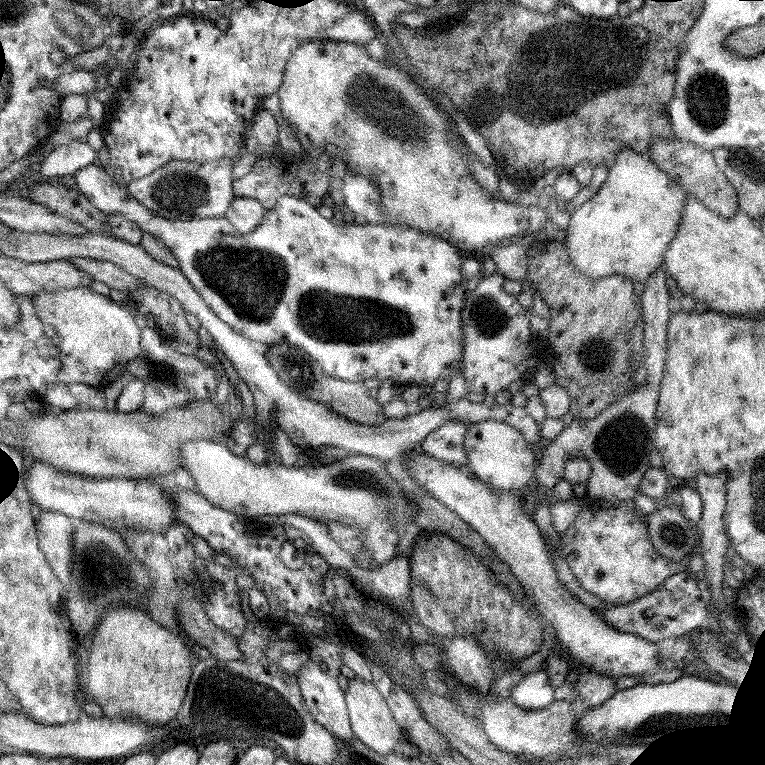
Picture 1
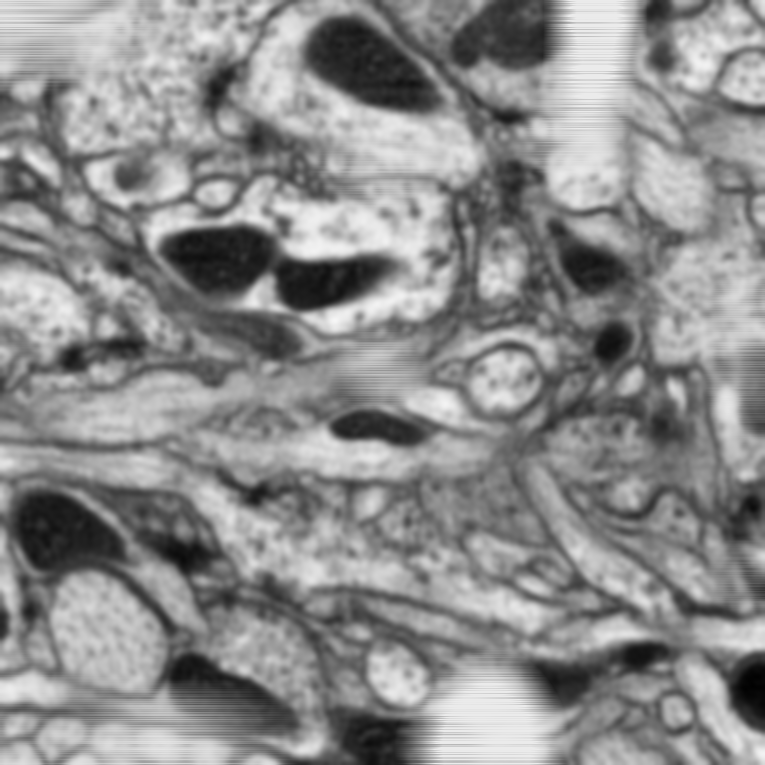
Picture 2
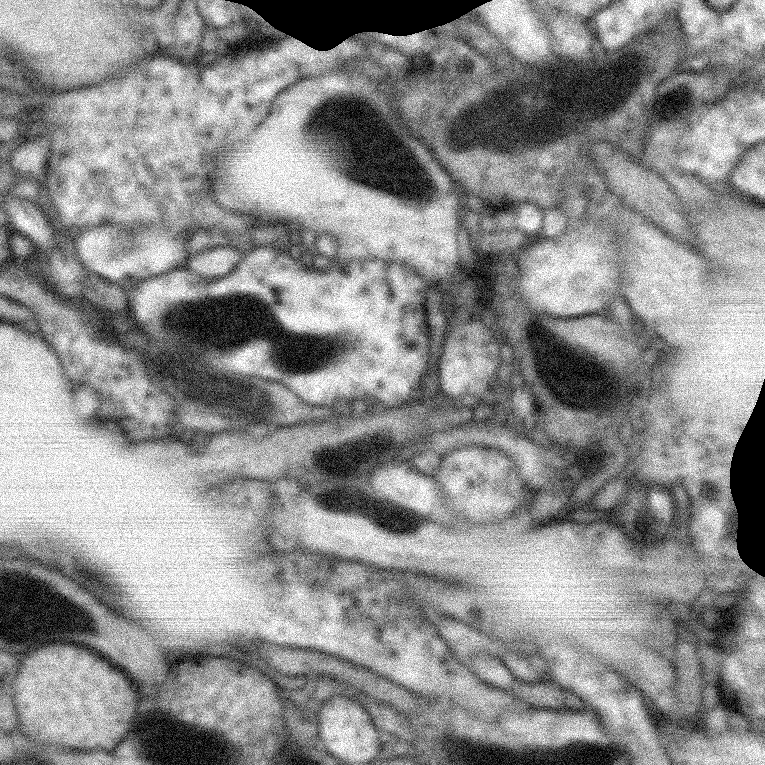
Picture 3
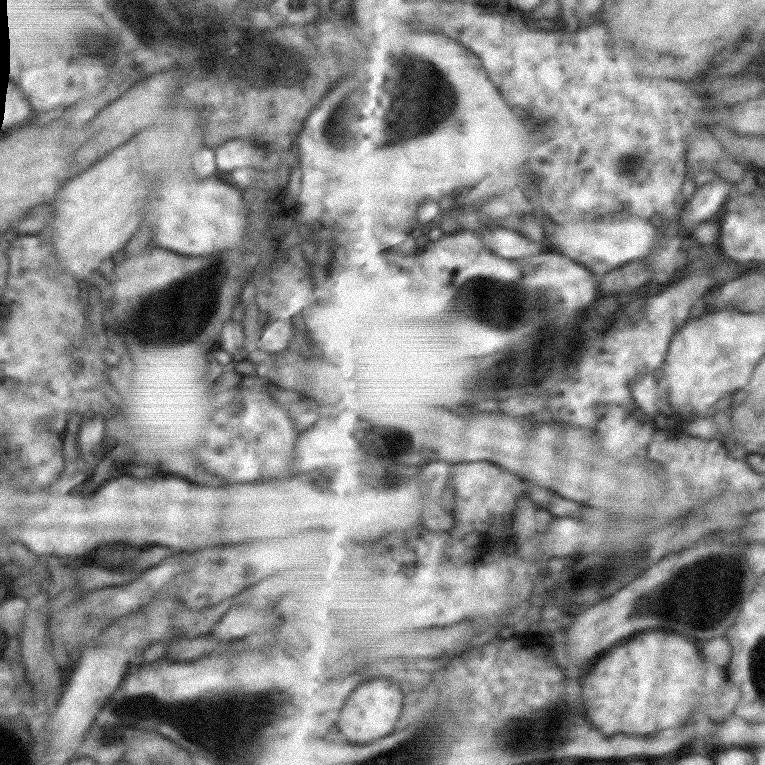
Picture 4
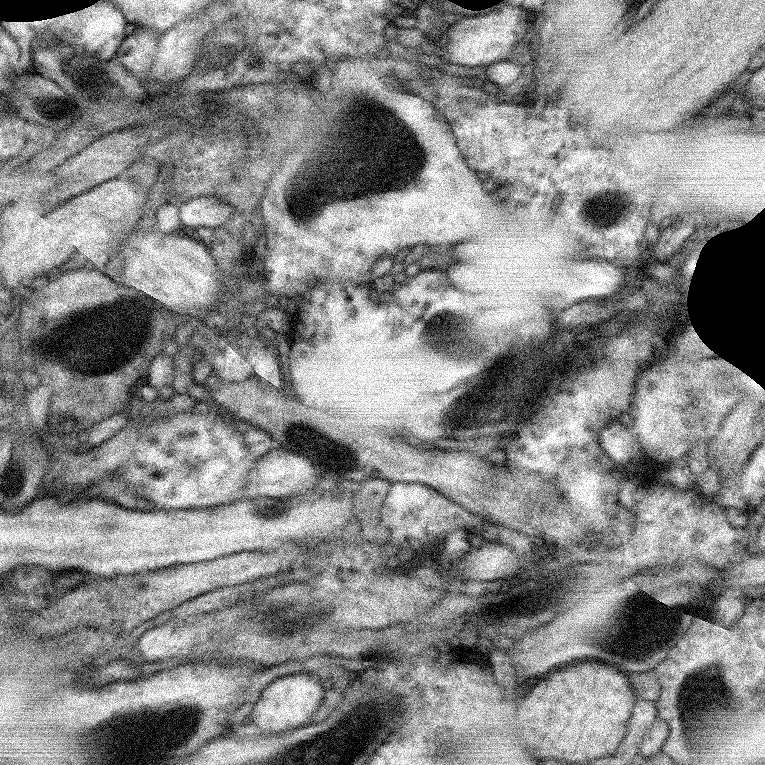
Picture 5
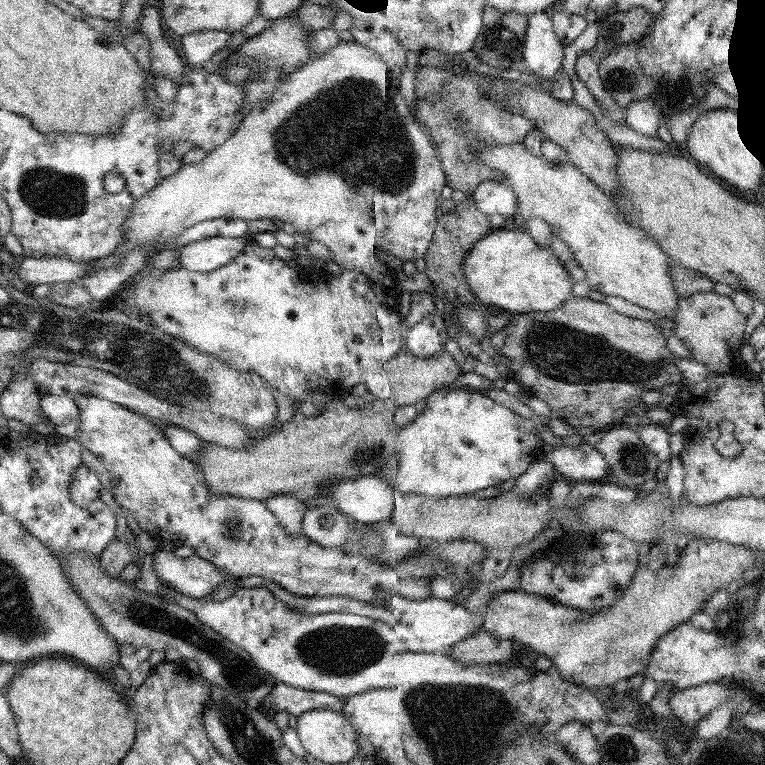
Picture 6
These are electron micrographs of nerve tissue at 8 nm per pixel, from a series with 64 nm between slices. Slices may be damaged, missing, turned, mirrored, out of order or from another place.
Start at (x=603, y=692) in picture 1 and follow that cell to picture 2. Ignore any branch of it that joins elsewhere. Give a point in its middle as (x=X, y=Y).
(x=584, y=599)

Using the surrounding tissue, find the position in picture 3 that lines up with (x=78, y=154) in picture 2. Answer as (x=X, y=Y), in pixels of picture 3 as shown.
(x=74, y=223)

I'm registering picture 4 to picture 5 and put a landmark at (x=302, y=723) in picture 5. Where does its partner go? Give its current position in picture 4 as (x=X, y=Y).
(x=386, y=731)

